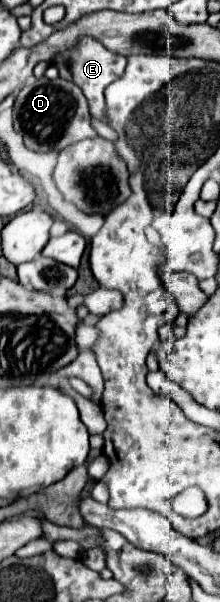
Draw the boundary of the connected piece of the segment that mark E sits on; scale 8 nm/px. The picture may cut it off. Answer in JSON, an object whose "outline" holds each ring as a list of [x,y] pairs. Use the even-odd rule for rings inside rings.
{"outline":[[[83,38],[75,50],[69,50],[69,52],[63,52],[61,56],[65,56],[69,62],[67,62],[67,70],[71,72],[71,80],[83,90],[87,102],[89,102],[89,110],[93,116],[101,118],[107,122],[105,118],[105,102],[103,102],[103,90],[119,78],[119,74],[125,72],[125,64],[127,64],[127,58],[125,56],[119,56],[119,54],[113,54],[111,50],[103,50],[103,46],[97,42],[97,40],[91,40],[91,38]]]}

